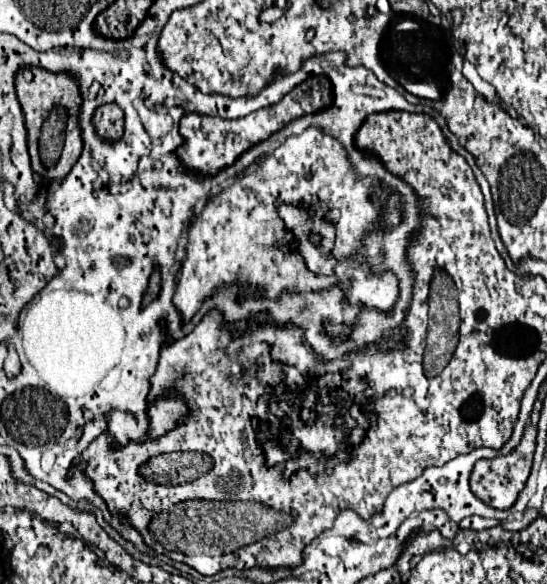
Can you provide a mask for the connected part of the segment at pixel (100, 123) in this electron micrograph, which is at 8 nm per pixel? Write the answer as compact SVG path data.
M105 104L97 108L93 126L103 138L119 140L123 134L123 110L117 104Z

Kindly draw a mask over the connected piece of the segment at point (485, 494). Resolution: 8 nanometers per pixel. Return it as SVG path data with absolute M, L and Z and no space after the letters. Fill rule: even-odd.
M517 452L511 456L497 456L493 460L479 460L471 474L473 494L491 508L507 510L515 504L531 470L531 460L521 460Z

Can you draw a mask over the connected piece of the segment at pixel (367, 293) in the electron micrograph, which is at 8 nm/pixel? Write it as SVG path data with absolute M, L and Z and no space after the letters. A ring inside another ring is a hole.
M337 266L333 276L335 282L327 284L323 290L329 290L335 284L341 286L347 304L361 304L367 308L375 308L379 312L391 312L399 298L399 288L397 288L399 282L391 270L385 270L381 274L371 272L369 282L361 282L367 276L365 266L361 266L361 270Z

